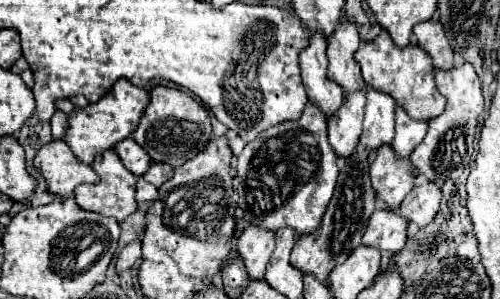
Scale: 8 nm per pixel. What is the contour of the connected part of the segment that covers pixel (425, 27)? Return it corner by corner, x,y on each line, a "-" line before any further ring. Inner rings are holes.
438,19
422,21
414,27
414,35
420,47
424,47
434,61
436,69
448,69
454,65
454,51
444,33
444,27

